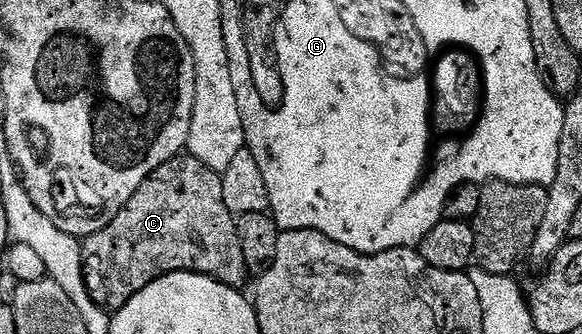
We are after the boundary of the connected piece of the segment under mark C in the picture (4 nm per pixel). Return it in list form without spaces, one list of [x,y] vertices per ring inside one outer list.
[[[193,154],[175,156],[173,160],[157,168],[150,179],[143,182],[137,194],[115,211],[118,213],[111,218],[110,224],[99,227],[94,235],[89,237],[90,249],[89,246],[85,249],[85,261],[93,263],[90,264],[91,271],[96,274],[111,301],[128,301],[140,294],[144,286],[173,272],[200,272],[212,277],[221,274],[230,282],[234,282],[241,274],[242,268],[244,269],[241,244],[234,242],[231,243],[231,248],[226,248],[226,239],[229,236],[231,239],[232,236],[232,224],[226,219],[231,219],[232,213],[226,207],[222,176],[214,173],[206,162]]]

